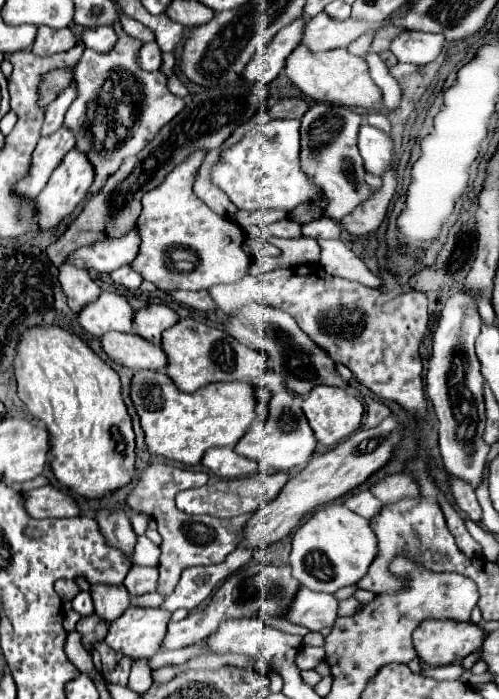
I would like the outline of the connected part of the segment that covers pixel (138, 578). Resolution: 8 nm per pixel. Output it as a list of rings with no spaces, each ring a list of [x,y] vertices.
[[[131,566],[127,578],[125,578],[125,588],[131,592],[131,596],[141,596],[147,592],[157,590],[157,568],[145,568],[145,566]]]

